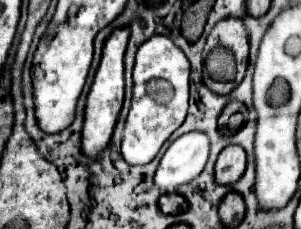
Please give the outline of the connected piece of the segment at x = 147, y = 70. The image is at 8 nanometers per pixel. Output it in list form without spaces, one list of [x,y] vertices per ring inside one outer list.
[[[153,36],[139,46],[133,68],[133,100],[121,144],[121,154],[129,164],[151,162],[163,142],[183,124],[189,102],[189,72],[189,60],[171,38]]]

